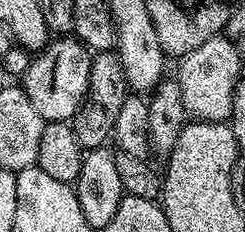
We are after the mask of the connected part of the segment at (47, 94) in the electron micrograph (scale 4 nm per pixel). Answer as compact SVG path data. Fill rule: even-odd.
M64 35L53 40L47 48L31 58L28 70L22 76L22 88L45 123L49 121L68 123L75 118L76 112L88 99L92 59L93 54L90 50L72 35Z

